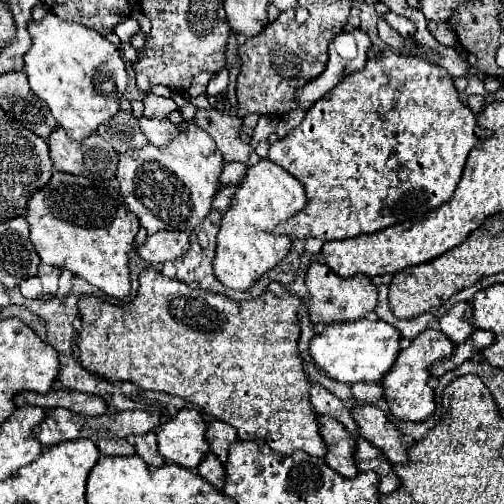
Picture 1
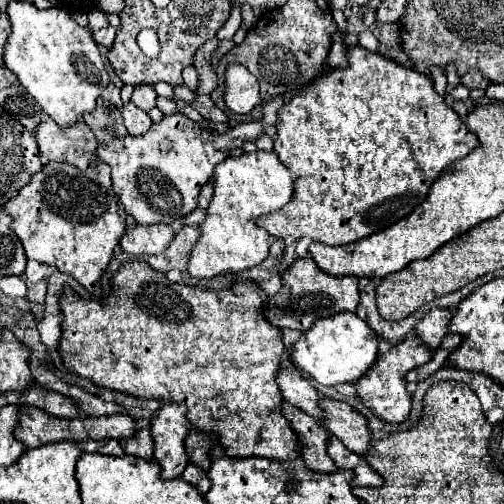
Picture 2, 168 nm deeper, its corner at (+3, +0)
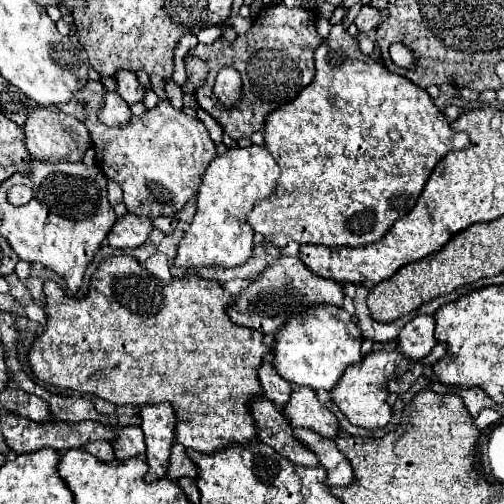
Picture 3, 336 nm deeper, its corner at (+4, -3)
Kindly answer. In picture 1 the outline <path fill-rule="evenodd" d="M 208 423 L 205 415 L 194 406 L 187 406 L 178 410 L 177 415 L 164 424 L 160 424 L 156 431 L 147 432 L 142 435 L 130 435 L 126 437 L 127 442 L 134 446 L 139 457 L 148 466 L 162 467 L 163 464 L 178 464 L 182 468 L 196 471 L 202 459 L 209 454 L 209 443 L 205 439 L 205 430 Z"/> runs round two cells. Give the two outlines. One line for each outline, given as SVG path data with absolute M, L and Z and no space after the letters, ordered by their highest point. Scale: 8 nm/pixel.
M194 406L178 410L177 415L156 429L157 445L161 456L167 464L178 464L182 468L196 471L202 459L209 454L209 443L205 439L208 423L205 415Z
M156 431L147 432L147 434L142 435L130 435L126 439L129 444L134 446L137 455L148 466L162 467L163 464L166 464L158 450Z

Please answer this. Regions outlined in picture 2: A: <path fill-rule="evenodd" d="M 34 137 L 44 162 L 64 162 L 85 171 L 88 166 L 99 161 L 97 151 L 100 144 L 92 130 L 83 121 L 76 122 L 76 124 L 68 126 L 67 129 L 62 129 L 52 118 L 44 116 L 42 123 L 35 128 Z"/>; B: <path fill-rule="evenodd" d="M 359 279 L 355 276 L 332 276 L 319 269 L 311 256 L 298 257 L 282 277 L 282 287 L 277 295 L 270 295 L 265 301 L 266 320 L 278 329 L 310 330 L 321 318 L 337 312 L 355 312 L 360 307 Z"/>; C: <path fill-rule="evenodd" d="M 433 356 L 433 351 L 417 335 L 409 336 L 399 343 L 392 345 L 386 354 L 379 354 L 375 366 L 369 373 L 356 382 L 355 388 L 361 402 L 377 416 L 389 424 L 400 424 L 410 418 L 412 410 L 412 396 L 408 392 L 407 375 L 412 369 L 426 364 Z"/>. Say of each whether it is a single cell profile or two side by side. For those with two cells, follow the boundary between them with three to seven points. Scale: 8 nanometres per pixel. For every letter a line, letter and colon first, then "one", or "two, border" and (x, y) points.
A: one
B: one
C: one

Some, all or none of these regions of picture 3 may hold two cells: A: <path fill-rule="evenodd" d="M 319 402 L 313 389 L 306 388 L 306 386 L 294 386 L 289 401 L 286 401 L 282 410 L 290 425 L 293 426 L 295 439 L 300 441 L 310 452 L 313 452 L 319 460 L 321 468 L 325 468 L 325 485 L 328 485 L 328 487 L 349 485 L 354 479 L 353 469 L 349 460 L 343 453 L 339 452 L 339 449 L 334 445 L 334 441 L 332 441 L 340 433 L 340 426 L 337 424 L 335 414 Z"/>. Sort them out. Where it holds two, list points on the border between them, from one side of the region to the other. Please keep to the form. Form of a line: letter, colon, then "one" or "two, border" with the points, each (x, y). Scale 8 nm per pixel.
A: two, border (293, 428), (299, 426), (310, 428), (331, 440)

